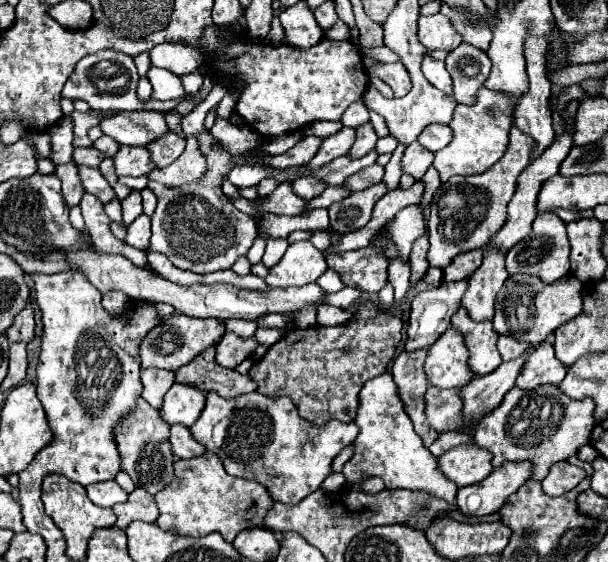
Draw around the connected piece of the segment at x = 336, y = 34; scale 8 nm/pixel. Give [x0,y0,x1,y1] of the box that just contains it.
[326,22,352,40]

